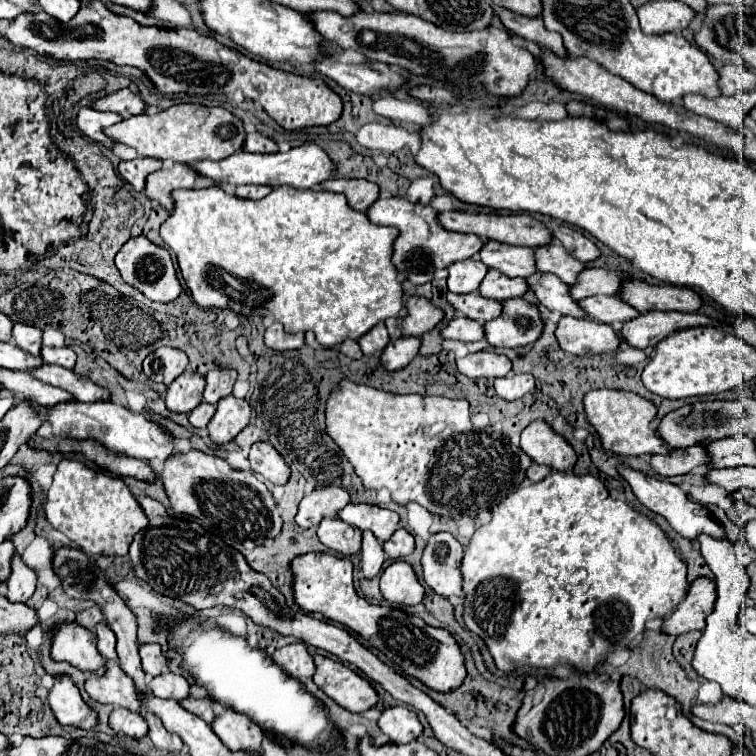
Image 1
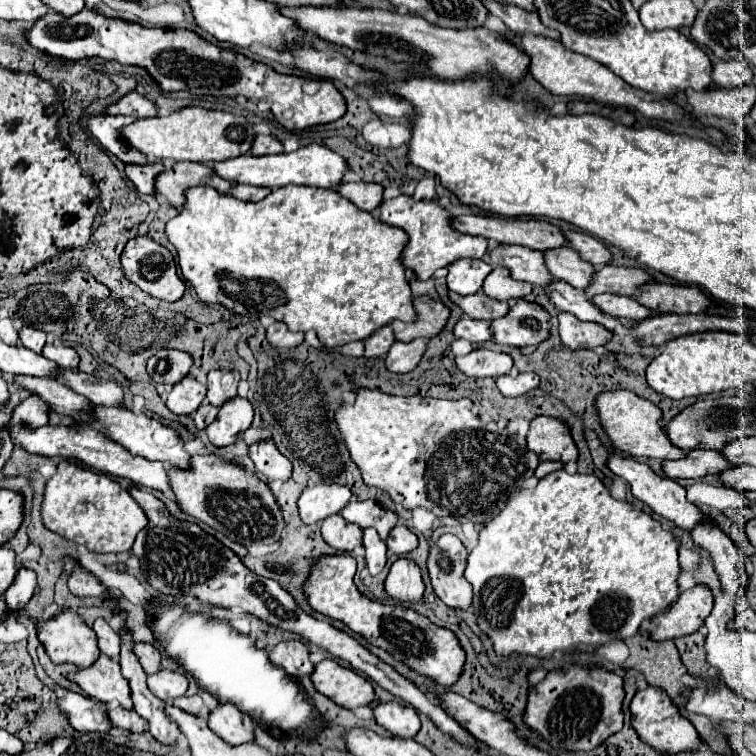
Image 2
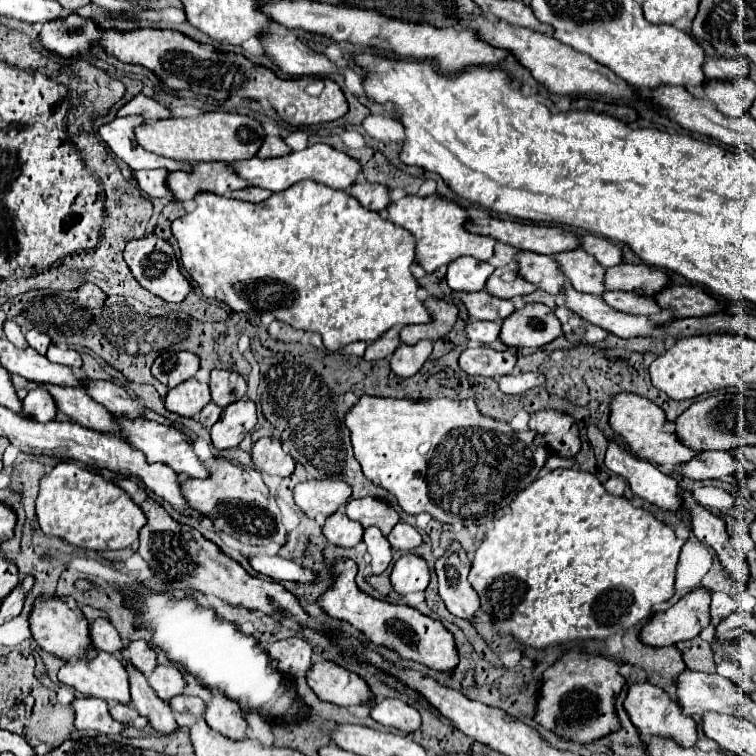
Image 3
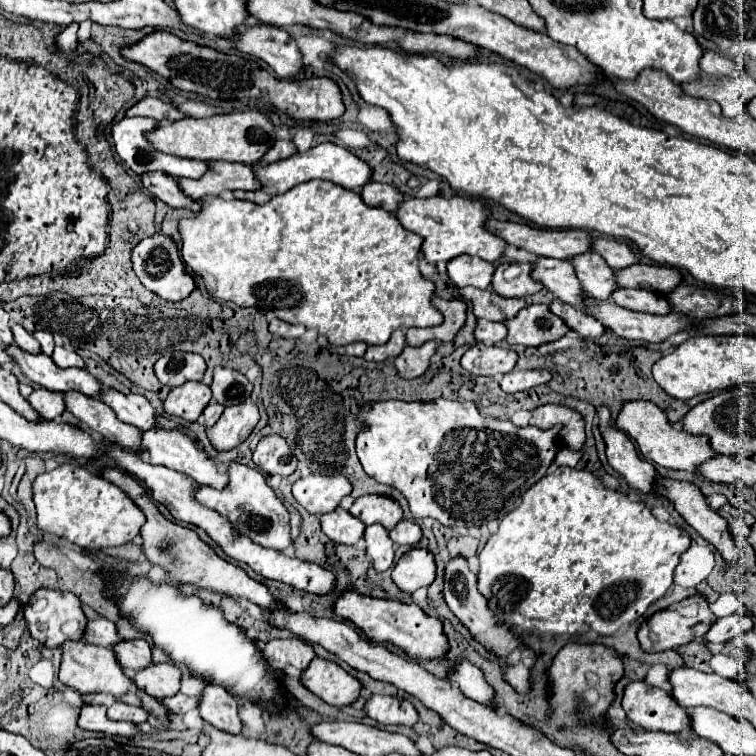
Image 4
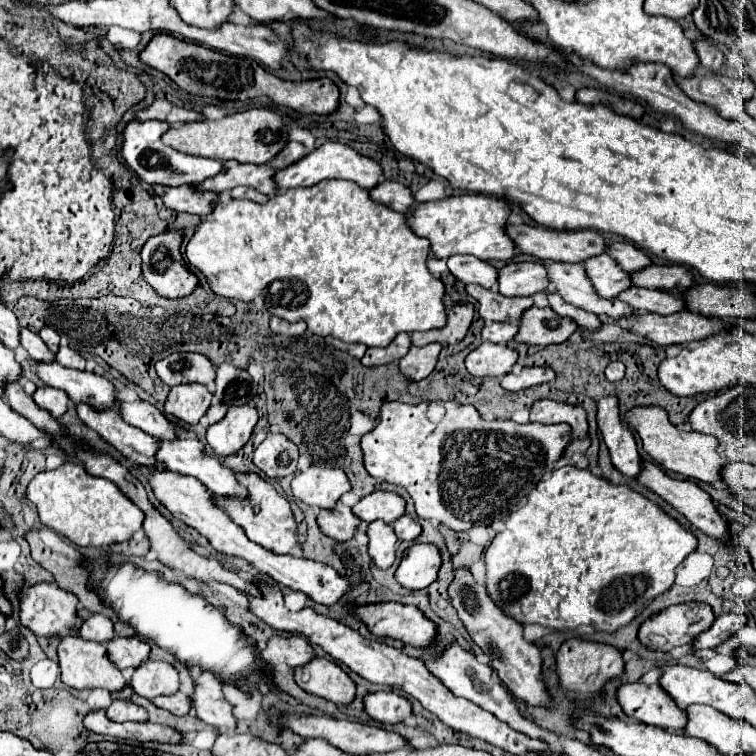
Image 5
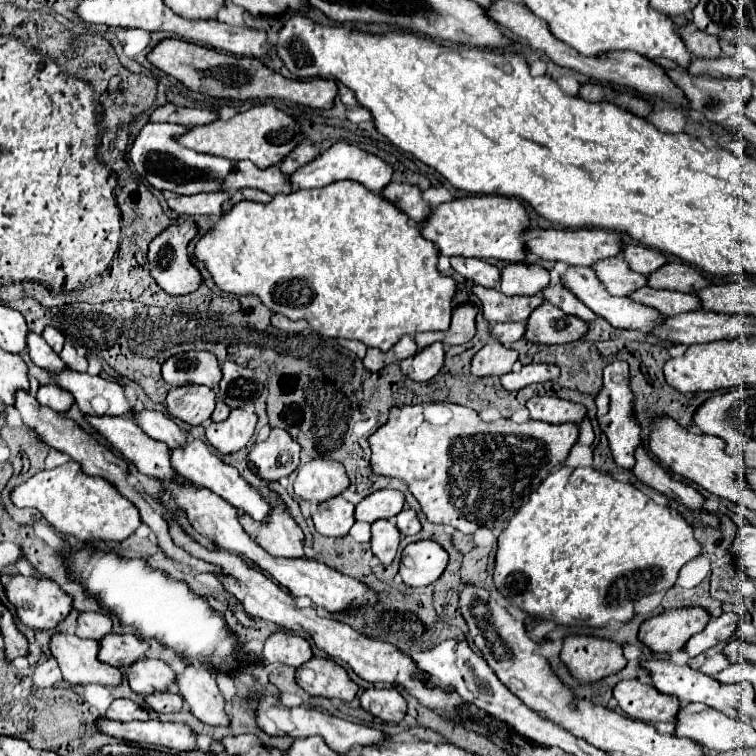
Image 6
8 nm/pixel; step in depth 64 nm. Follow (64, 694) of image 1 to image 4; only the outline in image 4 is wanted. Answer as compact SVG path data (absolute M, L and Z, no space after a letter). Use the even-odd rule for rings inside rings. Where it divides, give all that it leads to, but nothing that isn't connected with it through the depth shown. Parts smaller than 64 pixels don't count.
M86 704L80 712L78 726L92 732L102 732L106 736L126 736L134 738L140 734L140 728L130 722L114 722L106 716L106 706L92 706Z

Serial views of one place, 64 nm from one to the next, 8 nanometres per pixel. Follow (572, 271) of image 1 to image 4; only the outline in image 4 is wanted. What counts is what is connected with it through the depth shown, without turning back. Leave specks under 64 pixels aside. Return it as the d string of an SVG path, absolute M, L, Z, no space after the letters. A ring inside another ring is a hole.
M586 252L572 260L572 266L576 268L578 280L582 282L588 296L596 300L608 300L614 290L618 290L614 270L606 264L606 260L600 254Z

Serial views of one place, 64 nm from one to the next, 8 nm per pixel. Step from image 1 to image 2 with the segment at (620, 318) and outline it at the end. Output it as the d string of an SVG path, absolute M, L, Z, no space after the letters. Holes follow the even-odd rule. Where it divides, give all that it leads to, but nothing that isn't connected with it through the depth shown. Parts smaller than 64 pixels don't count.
M598 294L594 296L594 304L612 316L620 316L620 318L636 318L636 320L644 320L652 316L652 310L642 306L640 302L636 302L636 298L630 296L620 296L620 294Z

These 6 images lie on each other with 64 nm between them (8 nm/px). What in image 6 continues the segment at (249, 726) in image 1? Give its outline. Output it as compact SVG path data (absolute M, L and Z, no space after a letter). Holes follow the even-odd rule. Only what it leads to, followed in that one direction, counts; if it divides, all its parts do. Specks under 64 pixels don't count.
M186 664L184 672L176 676L178 694L190 706L190 712L212 726L228 726L230 720L224 712L224 698L218 690L208 666Z

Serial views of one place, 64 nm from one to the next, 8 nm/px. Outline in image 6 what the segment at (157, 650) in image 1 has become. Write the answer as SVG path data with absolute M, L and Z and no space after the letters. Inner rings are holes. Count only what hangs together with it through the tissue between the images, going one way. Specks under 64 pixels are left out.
M106 634L106 638L100 640L100 662L106 662L110 666L130 666L138 658L142 658L148 650L146 640L134 636L134 634Z

